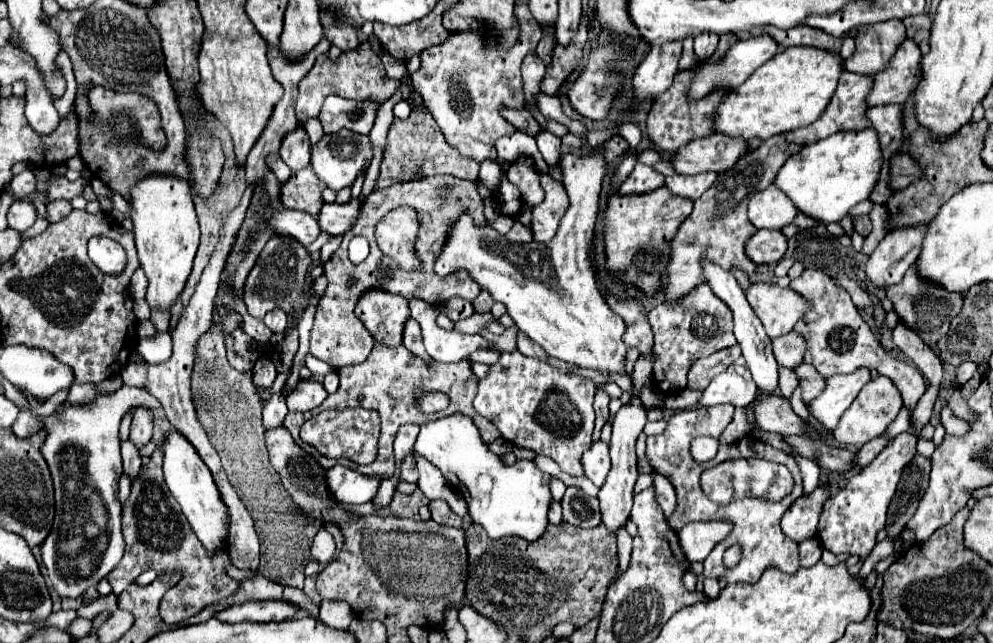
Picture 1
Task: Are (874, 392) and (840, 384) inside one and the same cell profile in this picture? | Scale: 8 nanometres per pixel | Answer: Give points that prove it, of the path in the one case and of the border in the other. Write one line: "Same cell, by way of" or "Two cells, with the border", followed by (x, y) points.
Two cells, with the border (833, 432), (839, 424), (843, 413), (855, 402), (856, 396), (859, 395), (861, 389), (866, 387), (867, 383), (872, 380)

